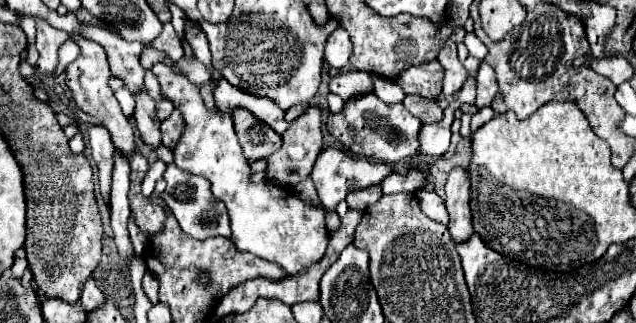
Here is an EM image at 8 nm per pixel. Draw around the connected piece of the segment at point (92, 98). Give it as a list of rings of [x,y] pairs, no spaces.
[[[73,35],[73,41],[81,47],[81,55],[71,65],[65,67],[67,85],[69,85],[71,93],[73,93],[73,99],[85,113],[95,117],[111,133],[111,141],[113,141],[115,149],[125,159],[129,159],[135,153],[135,135],[133,135],[133,127],[131,127],[129,119],[123,115],[123,111],[121,111],[121,107],[119,107],[111,87],[109,87],[111,71],[109,71],[109,65],[107,65],[107,53],[99,43],[83,39],[79,35]]]

